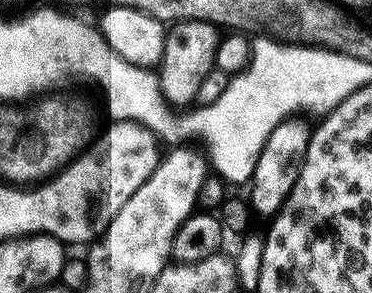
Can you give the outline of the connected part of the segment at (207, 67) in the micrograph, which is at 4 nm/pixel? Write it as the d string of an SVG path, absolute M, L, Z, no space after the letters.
M182 20L173 23L165 31L164 49L158 65L158 75L160 77L160 90L169 105L175 106L177 104L178 109L184 110L195 101L198 86L202 86L202 78L206 78L206 74L210 74L210 70L216 66L216 51L222 39L221 33L216 32L219 32L217 25L205 20Z

